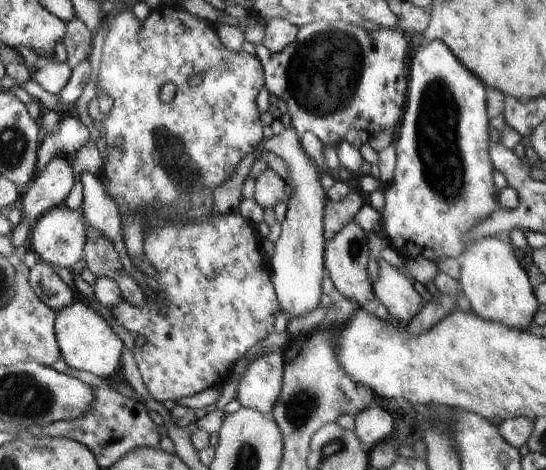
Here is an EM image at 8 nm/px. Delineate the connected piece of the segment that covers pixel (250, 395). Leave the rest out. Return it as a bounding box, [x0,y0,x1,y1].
[235,348,284,418]

